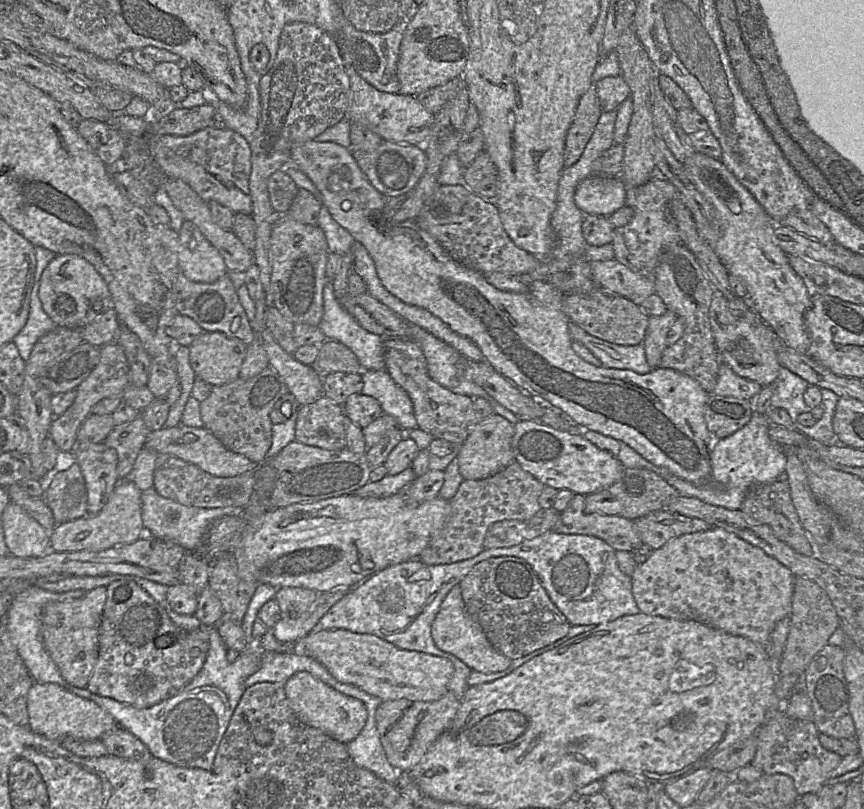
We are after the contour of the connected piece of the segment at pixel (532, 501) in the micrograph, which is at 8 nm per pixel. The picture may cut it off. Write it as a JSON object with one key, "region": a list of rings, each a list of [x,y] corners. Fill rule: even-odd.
{"region":[[[512,461],[497,474],[482,480],[463,480],[450,500],[450,514],[443,528],[426,546],[418,560],[427,565],[451,564],[480,554],[489,527],[504,520],[527,520],[540,509],[539,496],[544,484]]]}

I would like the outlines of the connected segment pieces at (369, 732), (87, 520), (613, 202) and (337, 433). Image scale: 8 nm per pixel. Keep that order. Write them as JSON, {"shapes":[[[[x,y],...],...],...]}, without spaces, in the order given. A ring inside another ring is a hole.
{"shapes":[[[[367,712],[367,721],[359,735],[347,744],[347,750],[355,764],[373,772],[384,781],[396,785],[399,771],[388,761],[379,738],[376,716]]],[[[126,478],[119,480],[106,506],[97,514],[57,524],[50,533],[50,548],[56,552],[102,551],[131,544],[147,535],[142,522],[142,492]]],[[[592,174],[577,186],[574,202],[584,215],[608,217],[625,205],[626,188],[621,177]]],[[[322,396],[314,403],[301,406],[295,428],[295,441],[325,450],[341,450],[346,447],[347,417],[342,405]]]]}

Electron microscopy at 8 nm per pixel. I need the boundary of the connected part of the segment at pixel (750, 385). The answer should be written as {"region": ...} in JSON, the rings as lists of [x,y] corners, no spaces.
{"region":[[[719,363],[716,385],[712,394],[751,400],[761,390],[757,382],[740,377],[724,363]]]}

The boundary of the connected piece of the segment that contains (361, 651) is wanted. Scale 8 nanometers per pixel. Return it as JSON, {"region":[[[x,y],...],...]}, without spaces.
{"region":[[[344,629],[311,632],[299,640],[293,652],[320,662],[339,682],[352,684],[382,701],[407,699],[430,702],[449,691],[453,663],[443,657],[404,650],[372,634]]]}

